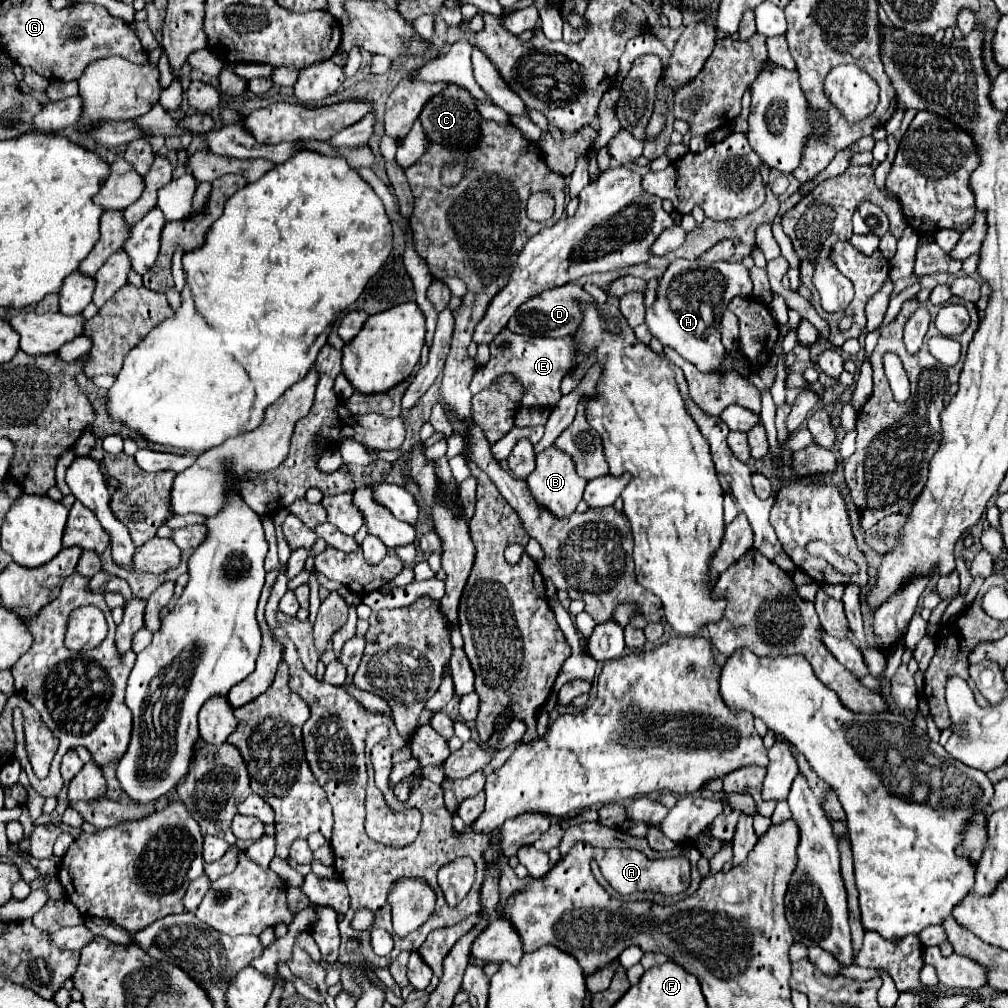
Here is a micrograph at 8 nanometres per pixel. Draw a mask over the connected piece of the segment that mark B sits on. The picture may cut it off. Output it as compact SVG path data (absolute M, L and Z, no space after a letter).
M554 445L536 455L536 469L532 471L532 475L526 481L530 485L530 493L536 497L536 501L542 507L550 509L554 515L570 515L576 509L576 505L582 501L584 489L588 485L588 481L578 475L572 457Z

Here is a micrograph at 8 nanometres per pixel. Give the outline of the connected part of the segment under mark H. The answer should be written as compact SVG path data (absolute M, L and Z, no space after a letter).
M676 259L662 275L662 287L656 301L646 309L646 325L662 345L672 347L700 371L722 369L726 349L720 341L720 319L734 297L752 297L752 281L742 263Z

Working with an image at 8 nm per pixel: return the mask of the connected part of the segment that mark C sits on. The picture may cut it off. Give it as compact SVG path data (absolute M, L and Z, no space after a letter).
M444 83L444 89L424 105L422 113L418 115L418 121L422 123L422 129L430 143L438 143L438 145L450 147L450 149L476 147L478 139L482 135L480 133L482 117L476 107L476 97L468 89L458 87L456 83Z

